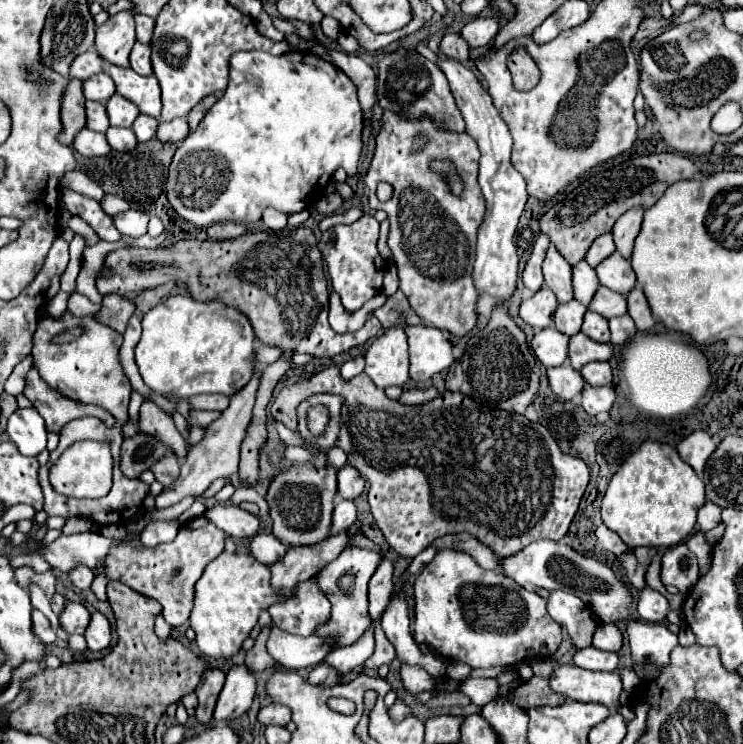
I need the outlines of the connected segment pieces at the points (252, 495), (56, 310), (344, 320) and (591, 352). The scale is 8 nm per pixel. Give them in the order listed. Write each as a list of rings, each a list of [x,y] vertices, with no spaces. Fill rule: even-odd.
[[[242,485],[236,489],[236,493],[232,495],[232,503],[234,505],[240,505],[243,501],[255,502],[260,511],[260,517],[264,523],[270,521],[270,515],[268,515],[268,504],[263,497],[258,495],[256,489],[252,485]]]
[[[60,291],[60,293],[56,293],[56,297],[48,303],[48,313],[52,315],[52,317],[60,317],[64,311],[66,311],[66,305],[68,305],[68,293],[64,293],[64,291]]]
[[[330,293],[330,309],[328,309],[328,321],[330,321],[330,327],[336,331],[336,333],[348,333],[348,331],[358,331],[366,319],[370,317],[370,313],[384,305],[386,301],[386,295],[384,293],[378,293],[376,297],[372,297],[370,305],[364,305],[360,307],[358,311],[354,313],[348,313],[344,311],[342,303],[340,303],[340,297],[336,293]]]
[[[576,333],[570,337],[568,361],[576,371],[580,371],[586,363],[610,361],[610,359],[612,359],[612,347],[608,343],[596,343],[584,333]]]

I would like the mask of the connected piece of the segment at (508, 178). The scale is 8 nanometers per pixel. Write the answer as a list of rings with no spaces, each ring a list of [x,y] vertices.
[[[442,53],[438,55],[436,65],[440,67],[440,71],[444,71],[450,83],[450,91],[466,121],[466,133],[478,143],[478,149],[482,153],[478,185],[486,199],[486,215],[478,231],[478,255],[474,263],[474,283],[480,293],[488,293],[496,301],[508,301],[508,297],[514,291],[516,279],[518,279],[518,255],[514,247],[514,233],[518,227],[518,219],[524,211],[524,205],[528,201],[526,181],[510,163],[510,149],[512,149],[510,131],[504,125],[504,119],[500,117],[500,113],[494,109],[492,97],[480,85],[476,75],[470,69],[466,69],[460,61],[444,57]]]

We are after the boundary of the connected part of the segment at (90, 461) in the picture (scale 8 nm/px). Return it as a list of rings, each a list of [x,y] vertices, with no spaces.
[[[83,440],[66,449],[54,467],[50,467],[52,487],[68,497],[104,497],[112,487],[112,457],[110,447],[96,441]]]

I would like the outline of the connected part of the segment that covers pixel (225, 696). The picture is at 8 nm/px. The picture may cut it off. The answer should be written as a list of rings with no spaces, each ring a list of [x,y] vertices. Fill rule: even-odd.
[[[232,665],[232,669],[226,673],[224,689],[218,697],[214,719],[206,727],[212,727],[216,721],[232,721],[246,713],[256,697],[256,677],[252,675],[248,665]]]

